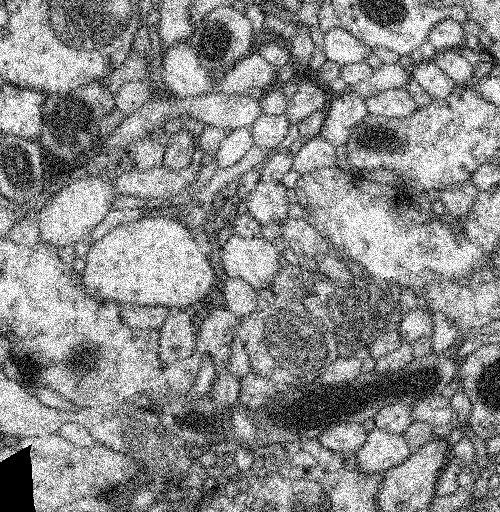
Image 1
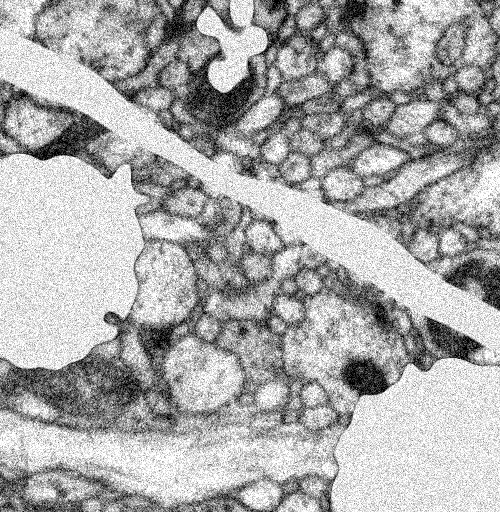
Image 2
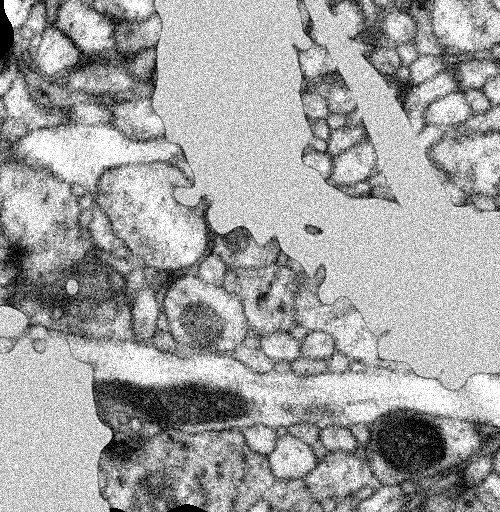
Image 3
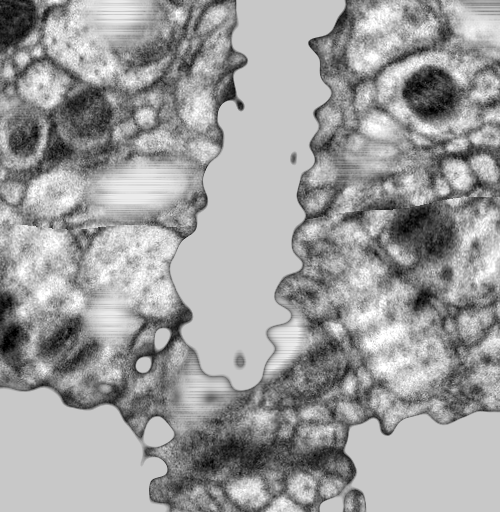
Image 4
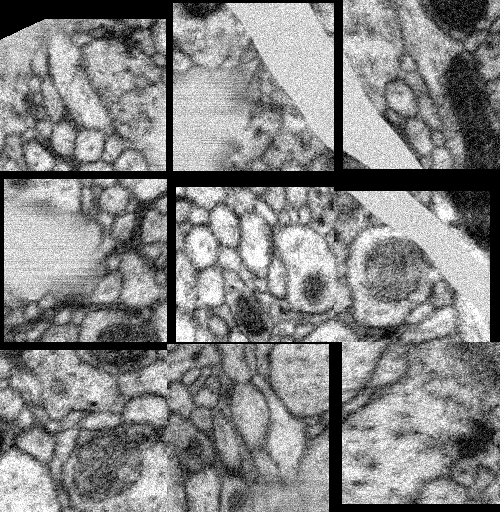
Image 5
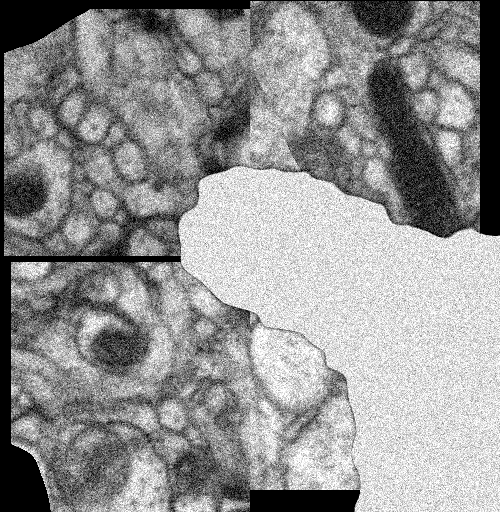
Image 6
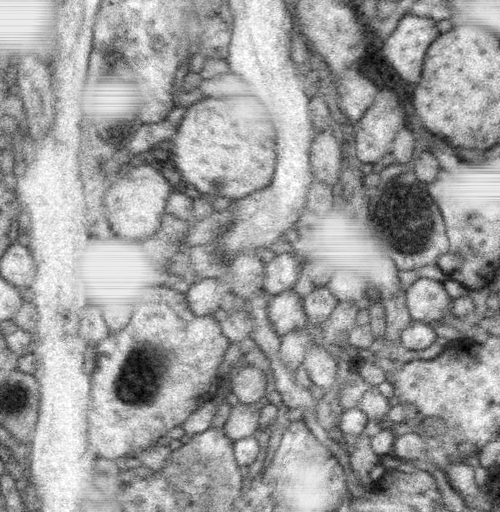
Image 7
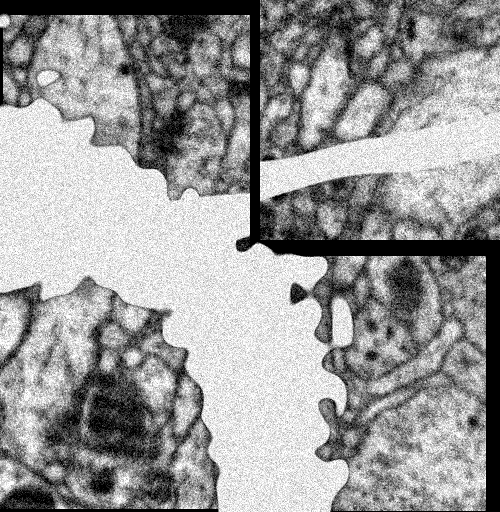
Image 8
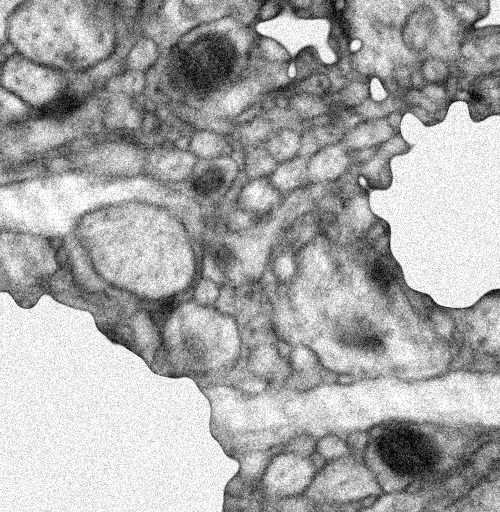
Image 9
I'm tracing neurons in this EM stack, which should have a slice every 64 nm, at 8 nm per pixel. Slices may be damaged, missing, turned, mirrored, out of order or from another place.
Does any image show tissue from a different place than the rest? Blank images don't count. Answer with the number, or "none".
8

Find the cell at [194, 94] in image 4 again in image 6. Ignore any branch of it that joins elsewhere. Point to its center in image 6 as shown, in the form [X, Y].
[157, 364]

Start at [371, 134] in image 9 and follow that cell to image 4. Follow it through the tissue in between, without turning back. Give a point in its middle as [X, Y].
[417, 186]

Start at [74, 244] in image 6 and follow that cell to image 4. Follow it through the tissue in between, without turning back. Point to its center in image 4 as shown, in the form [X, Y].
[379, 126]

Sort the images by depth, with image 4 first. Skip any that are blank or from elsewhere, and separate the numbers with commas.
4, 1, 6, 5, 3, 9, 2, 7

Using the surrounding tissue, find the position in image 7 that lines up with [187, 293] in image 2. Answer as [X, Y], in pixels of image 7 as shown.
[212, 184]

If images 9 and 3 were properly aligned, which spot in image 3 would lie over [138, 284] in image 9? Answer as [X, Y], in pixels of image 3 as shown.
[148, 249]

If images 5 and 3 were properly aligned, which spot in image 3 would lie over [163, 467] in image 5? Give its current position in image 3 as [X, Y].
[136, 0]

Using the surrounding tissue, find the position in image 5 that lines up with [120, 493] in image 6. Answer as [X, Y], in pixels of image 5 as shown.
[136, 492]

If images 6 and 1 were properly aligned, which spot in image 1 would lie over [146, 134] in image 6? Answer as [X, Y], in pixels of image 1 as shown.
[414, 126]

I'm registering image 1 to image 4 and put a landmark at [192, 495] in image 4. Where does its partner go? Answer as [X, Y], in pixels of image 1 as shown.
[288, 457]

